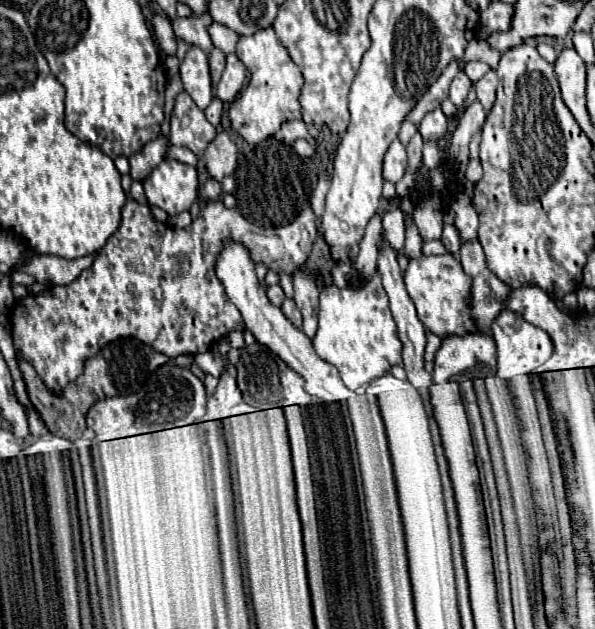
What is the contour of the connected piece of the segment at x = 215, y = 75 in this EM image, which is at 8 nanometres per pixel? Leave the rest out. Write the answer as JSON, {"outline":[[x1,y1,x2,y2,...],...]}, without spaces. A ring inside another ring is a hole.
{"outline":[[214,48,210,54,208,54,208,62,210,62,210,74,212,74,212,84,216,86,218,84,218,78,222,76,222,70,226,66,226,54,218,48]]}

